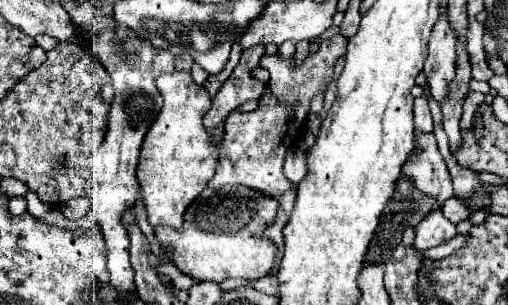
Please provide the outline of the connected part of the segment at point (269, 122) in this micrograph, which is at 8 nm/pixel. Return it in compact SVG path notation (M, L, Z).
M335 34L333 38L323 40L319 44L317 52L307 52L303 64L295 64L293 58L281 58L279 54L263 56L259 66L263 66L265 70L271 72L271 80L269 80L267 90L259 98L259 108L249 114L235 110L225 120L225 140L221 146L221 158L219 158L217 172L215 172L213 180L209 182L209 186L217 188L217 186L225 186L225 184L243 184L243 186L255 188L255 190L263 192L265 196L271 196L273 200L279 202L277 218L271 226L267 226L269 238L277 244L275 266L271 268L269 276L277 274L277 268L279 268L279 262L283 256L281 230L291 216L291 208L293 208L295 196L297 196L295 184L291 184L283 174L285 154L287 154L289 144L293 144L293 140L301 132L301 126L309 114L311 100L317 94L325 94L325 90L329 88L329 84L333 80L333 72L335 72L335 62L339 60L339 56L345 54L345 44L347 44L347 38L341 34Z

